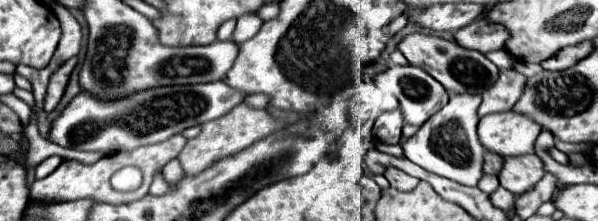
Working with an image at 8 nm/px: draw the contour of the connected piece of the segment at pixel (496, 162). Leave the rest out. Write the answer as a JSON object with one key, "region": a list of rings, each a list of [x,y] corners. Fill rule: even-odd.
{"region":[[[486,152],[484,154],[484,172],[486,174],[498,174],[500,168],[502,168],[502,156]]]}

